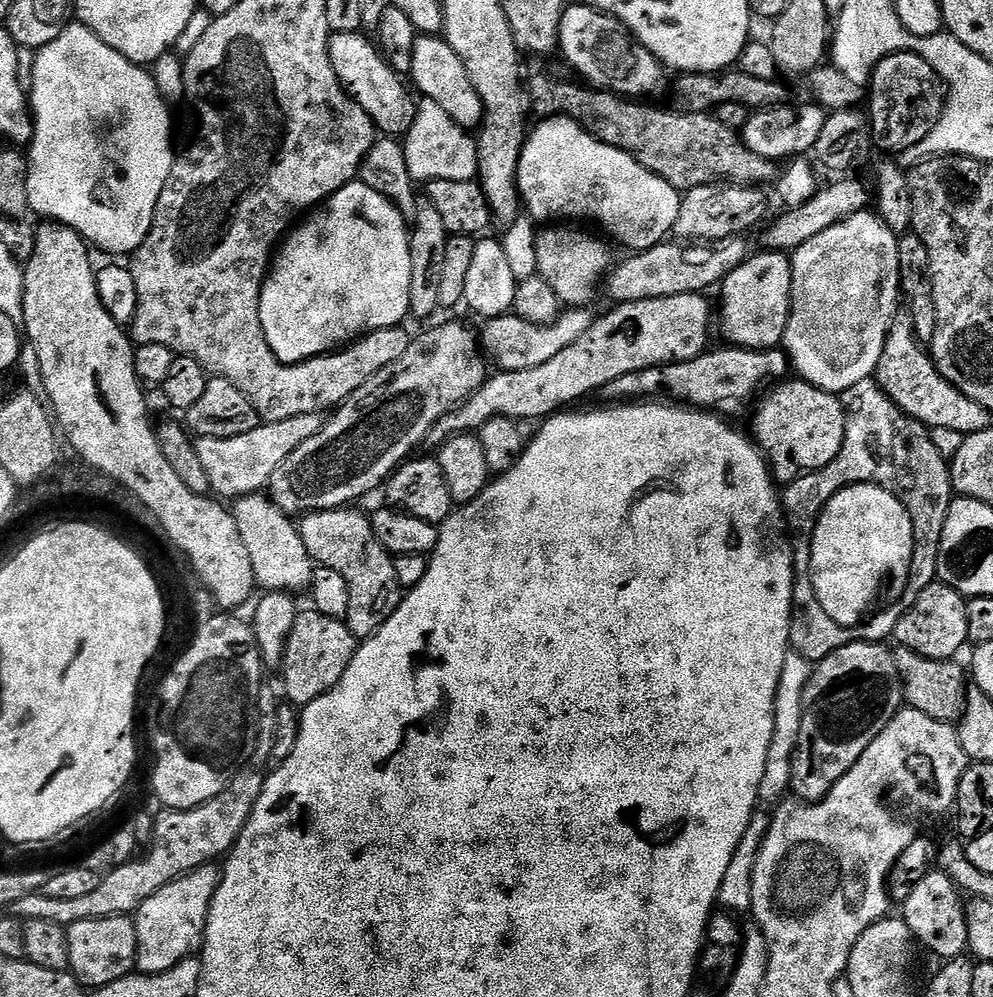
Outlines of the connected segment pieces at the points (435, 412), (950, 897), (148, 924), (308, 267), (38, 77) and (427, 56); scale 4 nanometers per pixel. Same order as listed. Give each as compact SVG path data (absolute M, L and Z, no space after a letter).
M440 324L422 333L417 340L415 337L398 362L378 370L374 378L358 386L358 390L354 390L354 394L344 399L344 403L325 419L318 434L314 434L314 438L306 438L306 442L302 442L302 446L298 446L274 470L267 483L267 495L281 511L293 518L303 517L309 512L343 508L356 502L352 500L362 499L379 484L381 487L397 467L415 453L412 451L427 441L428 432L434 422L438 422L438 418L445 416L451 408L468 399L484 385L490 369L484 365L483 359L485 357L478 351L477 337L475 340L471 330L464 324Z
M943 870L929 871L918 882L918 886L910 890L908 897L902 901L902 918L912 931L917 945L925 944L934 955L944 956L940 958L955 958L965 953L969 947L968 918L965 901L960 901L960 896L962 897L961 889Z
M215 863L203 864L162 886L134 913L138 934L137 973L145 976L162 974L183 960L195 957L204 947L204 931L208 925L208 911L220 885L221 869Z
M361 182L342 186L311 215L301 219L283 237L260 285L260 325L280 362L312 362L374 330L401 327L410 316L409 235L406 221L395 205Z
M73 22L69 24L67 30L62 34L58 34L58 38L54 38L54 42L50 42L47 46L39 49L35 53L36 65L32 68L32 88L30 84L30 111L34 117L34 127L32 129L32 142L30 147L26 152L26 159L28 162L28 206L33 213L37 212L38 215L44 216L40 218L47 218L52 222L59 222L64 224L68 228L72 228L79 236L84 237L85 241L93 249L101 248L104 252L113 252L113 257L124 258L120 256L127 257L129 254L135 253L136 249L142 246L142 242L148 237L149 230L152 229L152 220L156 216L156 207L158 206L158 198L162 194L162 186L166 186L166 178L170 174L172 169L172 161L174 159L174 151L172 152L172 116L168 113L168 108L170 108L169 101L165 100L163 96L160 95L158 86L155 80L152 78L151 71L145 70L141 65L132 64L126 58L122 58L122 54L118 54L118 50L110 50L110 46L106 46L106 42L102 42L99 38L90 31L89 28L84 27L83 24L79 22Z
M417 35L414 42L414 62L410 80L416 83L421 97L438 102L438 106L442 106L442 110L459 128L465 130L480 128L481 120L484 117L482 98L478 98L478 90L474 90L470 78L466 74L466 66L462 66L462 58L458 58L458 54L454 54L454 50L447 40L439 35Z

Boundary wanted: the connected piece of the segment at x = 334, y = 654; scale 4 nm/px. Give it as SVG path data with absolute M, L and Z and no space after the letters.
M315 610L301 611L288 635L284 647L284 692L293 705L303 706L324 696L346 674L346 666L354 658L358 637L348 629L343 619L323 616Z

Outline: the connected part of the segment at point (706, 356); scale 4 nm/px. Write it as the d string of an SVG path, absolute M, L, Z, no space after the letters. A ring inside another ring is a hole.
M719 347L705 350L701 356L695 356L686 362L674 362L664 364L661 368L622 374L622 378L614 378L612 382L605 385L602 389L603 395L608 395L609 401L612 402L640 402L645 398L659 397L656 396L659 392L665 392L668 395L665 397L669 401L701 410L719 409L721 413L729 414L728 412L740 411L748 403L751 405L761 389L773 382L783 381L789 375L788 355L779 347ZM763 384L768 385L763 386ZM719 404L721 409L718 407Z

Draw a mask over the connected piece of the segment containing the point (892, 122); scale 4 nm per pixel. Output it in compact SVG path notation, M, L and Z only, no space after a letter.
M894 52L890 56L876 63L876 69L872 71L872 78L866 85L866 118L874 118L870 125L872 140L880 148L885 148L885 153L896 154L903 148L908 150L915 149L918 142L928 136L930 130L935 126L936 120L940 116L940 111L944 108L946 99L946 89L941 81L939 74L922 58L913 52Z

